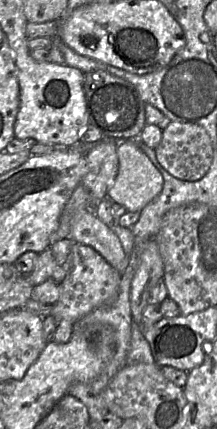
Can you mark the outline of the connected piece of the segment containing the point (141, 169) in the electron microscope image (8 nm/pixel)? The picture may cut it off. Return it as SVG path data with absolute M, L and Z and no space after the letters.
M133 141L117 147L118 172L107 198L127 211L141 212L163 188L163 176L149 157Z

